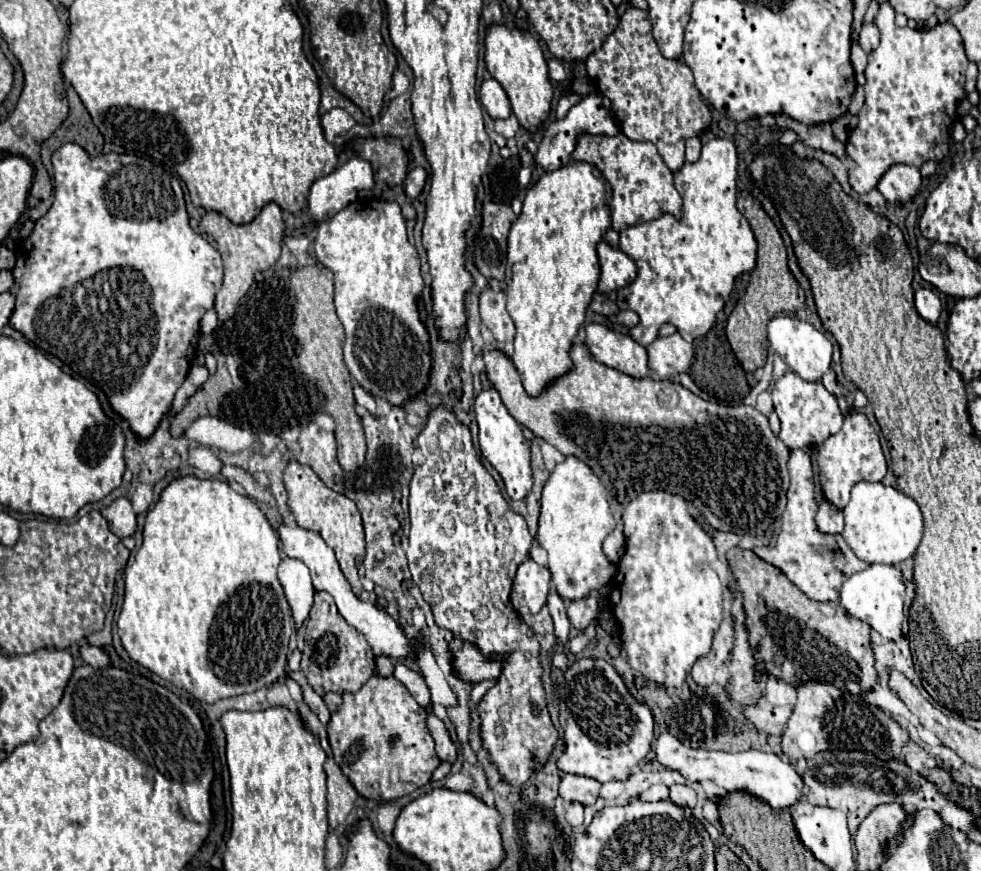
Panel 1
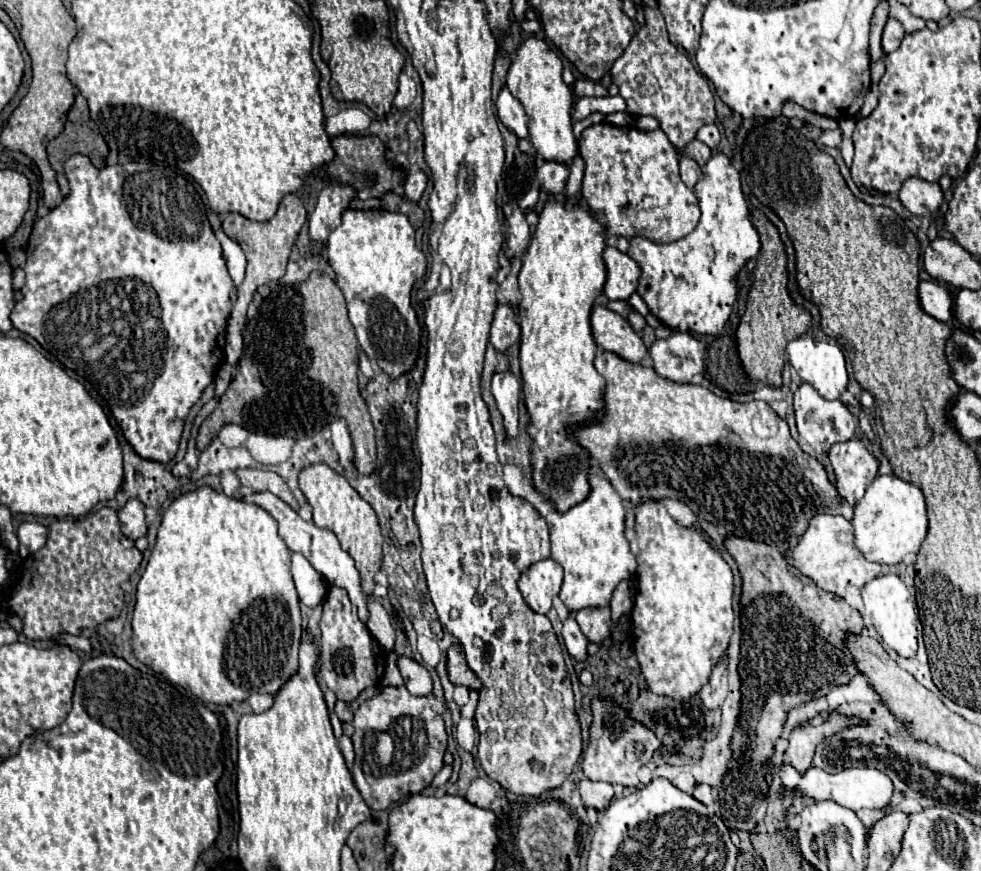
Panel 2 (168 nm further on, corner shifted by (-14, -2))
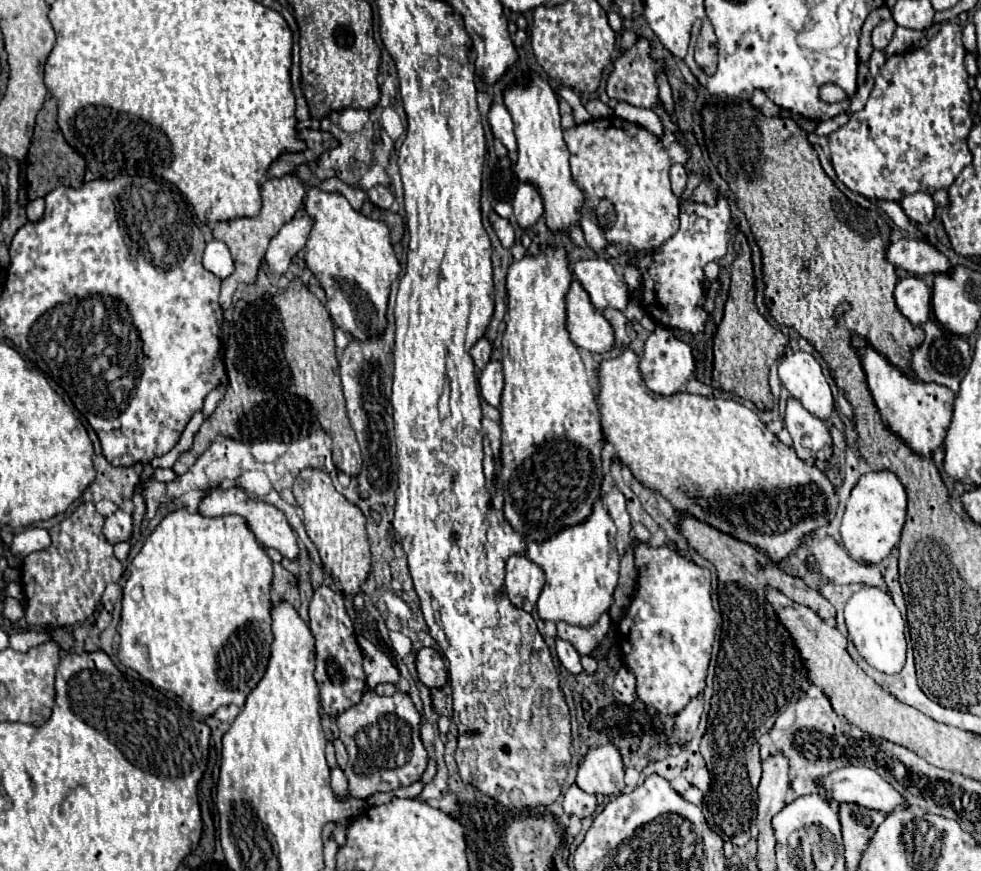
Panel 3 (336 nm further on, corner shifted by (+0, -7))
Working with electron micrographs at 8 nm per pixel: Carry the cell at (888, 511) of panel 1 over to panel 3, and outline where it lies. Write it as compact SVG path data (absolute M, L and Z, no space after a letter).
M890 471L862 475L846 503L840 527L842 545L854 561L876 565L884 557L888 557L890 551L898 545L904 521L906 521L906 491L898 477Z

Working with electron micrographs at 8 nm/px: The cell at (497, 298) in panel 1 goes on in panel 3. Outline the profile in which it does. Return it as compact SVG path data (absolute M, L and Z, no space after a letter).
M482 337L474 343L474 347L470 349L470 355L472 355L478 371L482 371L486 367L486 363L490 361L490 353L492 353L492 343L486 337Z

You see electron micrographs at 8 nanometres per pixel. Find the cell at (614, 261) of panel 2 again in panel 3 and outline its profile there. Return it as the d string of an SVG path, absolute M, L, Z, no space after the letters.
M580 259L572 265L572 273L590 295L592 305L598 311L614 307L624 311L628 305L626 281L606 259Z

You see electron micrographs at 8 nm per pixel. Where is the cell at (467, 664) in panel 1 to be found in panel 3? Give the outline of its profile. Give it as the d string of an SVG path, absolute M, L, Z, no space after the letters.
M422 647L416 655L416 667L420 681L430 689L442 689L448 681L448 671L444 667L442 655L436 649Z

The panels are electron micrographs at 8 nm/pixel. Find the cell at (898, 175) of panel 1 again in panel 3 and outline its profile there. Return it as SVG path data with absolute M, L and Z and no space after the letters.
M924 191L904 195L900 199L900 207L908 215L908 219L914 223L928 223L934 217L934 201Z

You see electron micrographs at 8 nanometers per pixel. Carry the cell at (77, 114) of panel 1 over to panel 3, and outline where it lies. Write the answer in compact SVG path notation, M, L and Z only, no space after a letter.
M52 95L46 97L46 103L42 111L36 117L36 127L34 127L34 139L30 145L28 153L28 163L26 163L26 181L28 181L28 199L44 197L50 193L56 183L64 183L70 187L80 187L84 181L84 169L86 161L64 141L64 135L60 133L58 127L58 103Z

